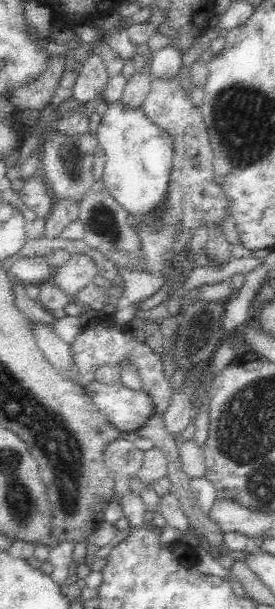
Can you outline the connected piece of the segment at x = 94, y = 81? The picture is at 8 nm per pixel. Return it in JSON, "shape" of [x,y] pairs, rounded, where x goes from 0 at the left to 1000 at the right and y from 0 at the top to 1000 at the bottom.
{"shape":[[[335,89],[309,99],[298,118],[284,122],[262,144],[262,158],[305,171],[385,146],[393,131],[385,102],[364,95],[360,89]]]}

